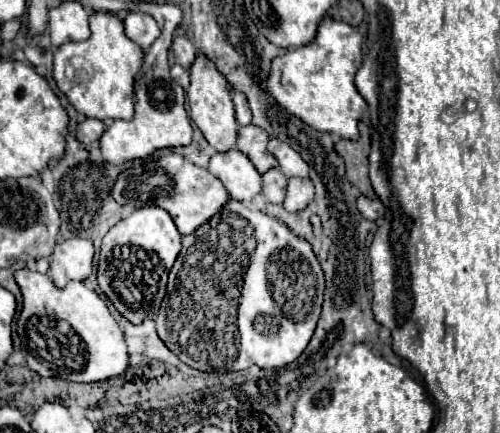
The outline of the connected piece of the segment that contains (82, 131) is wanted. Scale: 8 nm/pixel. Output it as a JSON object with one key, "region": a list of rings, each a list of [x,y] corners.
{"region":[[[85,119],[77,123],[77,141],[81,143],[93,143],[103,135],[105,123],[99,119]]]}

